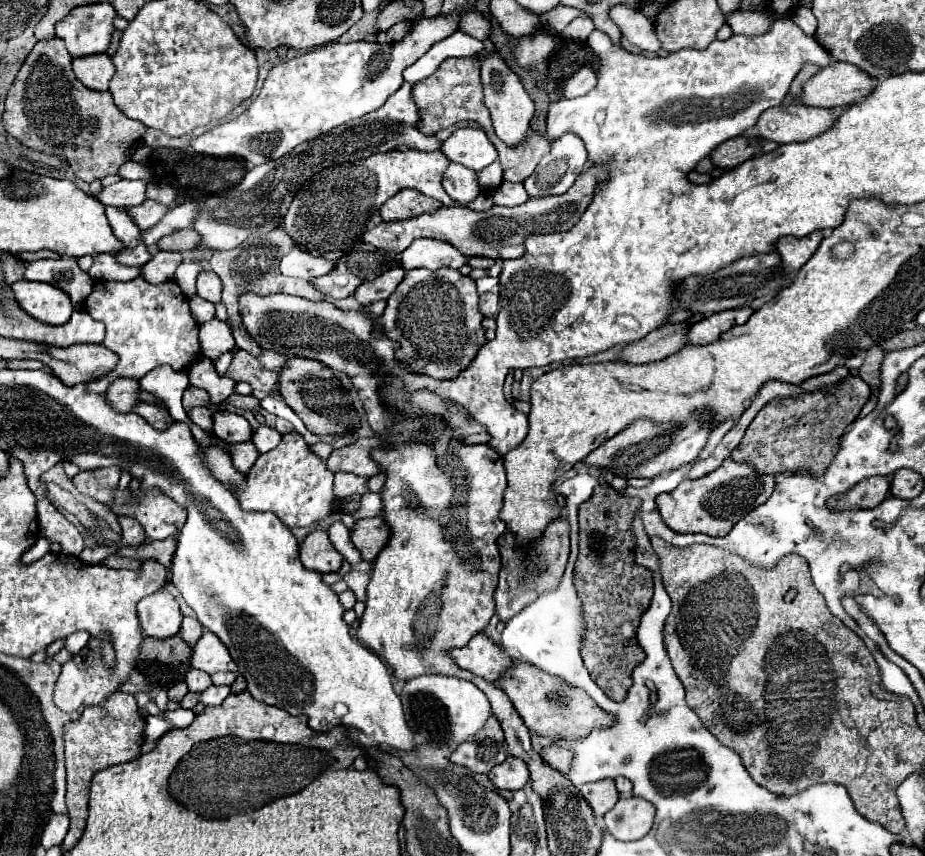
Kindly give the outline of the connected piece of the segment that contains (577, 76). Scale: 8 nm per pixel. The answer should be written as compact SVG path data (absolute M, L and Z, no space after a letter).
M582 67L580 71L576 71L570 79L564 81L564 87L562 87L562 95L566 99L574 99L574 97L580 97L580 95L586 95L592 87L594 87L594 71L590 67Z

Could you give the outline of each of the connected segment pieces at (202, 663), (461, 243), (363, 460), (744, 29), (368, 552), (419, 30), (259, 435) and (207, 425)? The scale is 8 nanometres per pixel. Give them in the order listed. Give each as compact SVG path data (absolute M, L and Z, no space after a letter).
M206 631L198 643L194 645L194 653L190 657L190 665L194 669L202 669L206 673L216 673L216 671L236 671L236 665L228 653L228 649L214 637L214 633Z
M590 167L584 171L578 181L558 197L548 197L548 199L528 199L522 205L516 207L498 207L494 205L490 211L476 213L468 207L440 207L432 215L420 215L412 217L406 221L390 221L390 223L380 223L374 229L364 233L364 241L386 251L404 251L414 239L420 237L430 237L430 239L440 239L448 241L454 245L462 255L466 257L492 257L492 259L518 259L526 253L524 241L528 235L538 235L538 233L560 233L560 231L570 231L584 213L586 205L592 201L596 181L606 179L606 171L600 167Z
M376 437L356 439L352 445L336 449L326 461L326 465L332 473L348 471L360 477L374 477L380 473L380 465L372 459L372 449L378 449L382 445L386 443Z
M736 11L732 17L728 17L728 23L734 33L740 35L760 35L766 33L772 25L772 17L760 11Z
M382 517L372 519L360 519L354 525L352 531L352 543L360 549L364 561L372 561L376 553L382 551L382 547L390 539L390 527Z
M464 5L448 15L418 19L412 31L398 43L328 43L274 65L250 107L236 119L194 137L190 141L192 151L210 157L242 157L248 165L262 165L280 159L304 141L312 141L338 125L376 111L400 89L404 81L402 71L420 59L434 43L456 31L458 15L464 9L470 7Z
M260 425L252 435L252 443L256 445L260 453L268 453L270 449L274 449L280 443L280 439L282 435L274 427L268 427L268 425Z
M196 407L192 413L188 413L190 421L200 425L204 431L212 431L214 429L214 419L212 419L212 411L208 407Z

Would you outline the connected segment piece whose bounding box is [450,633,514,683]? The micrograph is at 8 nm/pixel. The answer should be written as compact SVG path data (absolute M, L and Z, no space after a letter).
M476 633L466 647L454 649L450 655L462 669L480 675L490 683L496 683L508 667L514 665L514 659L510 659L506 651L484 633Z

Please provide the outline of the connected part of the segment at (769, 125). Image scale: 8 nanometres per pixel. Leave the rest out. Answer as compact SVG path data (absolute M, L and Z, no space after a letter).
M798 103L778 105L760 115L756 123L756 133L760 129L760 137L768 141L784 143L802 143L810 137L816 137L828 131L834 121L840 117L842 109L838 107L806 107Z

